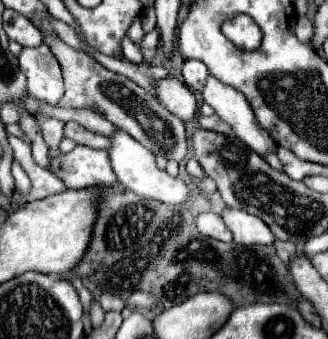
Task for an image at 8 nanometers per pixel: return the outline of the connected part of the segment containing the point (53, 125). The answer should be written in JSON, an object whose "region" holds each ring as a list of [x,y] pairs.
{"region":[[[37,114],[35,120],[37,120],[39,128],[41,128],[43,140],[45,140],[47,146],[49,146],[49,158],[61,156],[59,144],[61,144],[61,140],[63,140],[63,128],[65,128],[65,122],[61,122],[61,120],[57,120],[57,118],[41,116],[41,114]]]}

